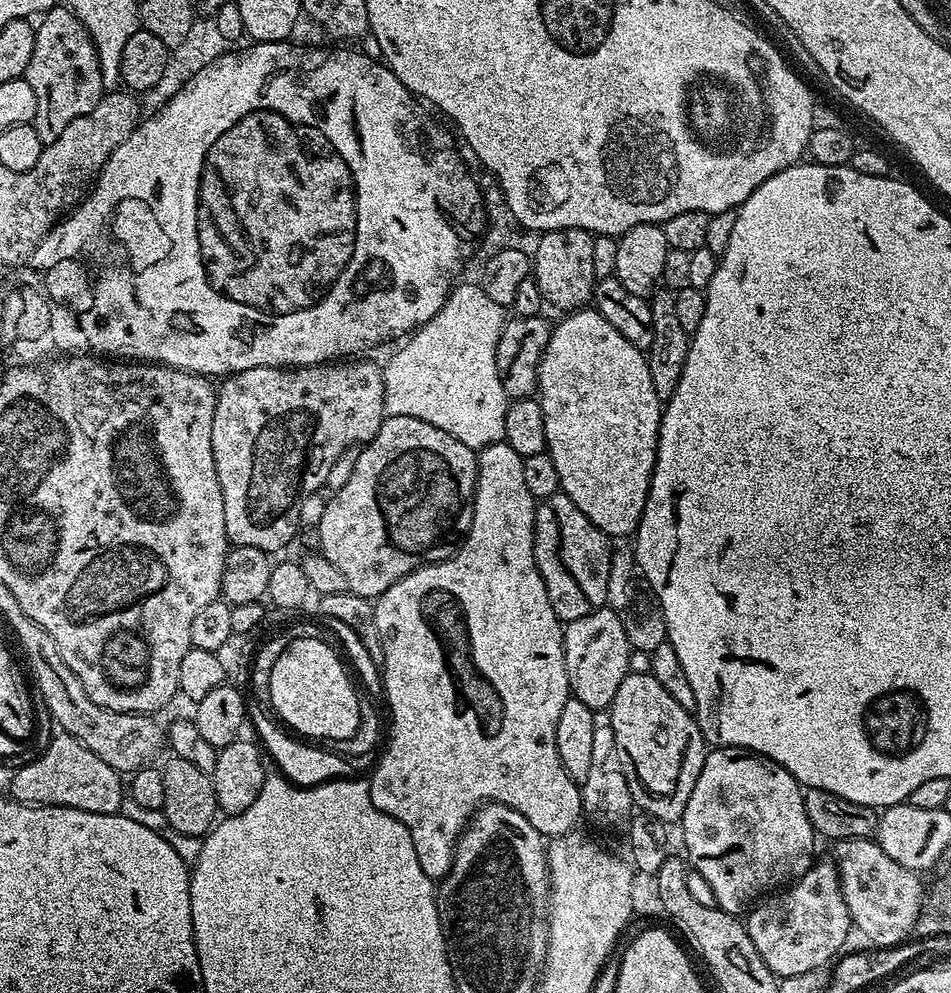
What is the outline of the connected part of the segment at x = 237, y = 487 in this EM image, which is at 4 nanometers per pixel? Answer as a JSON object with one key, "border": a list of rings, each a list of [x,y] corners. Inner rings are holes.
{"border":[[[368,358],[360,359],[345,359],[343,362],[329,362],[327,364],[309,364],[307,366],[293,366],[291,368],[251,368],[250,370],[242,370],[241,372],[234,372],[231,376],[227,377],[223,381],[224,385],[219,385],[216,393],[216,409],[214,410],[214,438],[212,439],[212,445],[214,446],[214,466],[216,467],[216,473],[218,474],[218,482],[220,483],[220,489],[222,490],[222,502],[224,503],[224,509],[226,510],[226,534],[228,535],[228,543],[232,546],[254,546],[260,547],[266,553],[275,554],[279,548],[284,548],[292,539],[296,536],[296,528],[300,524],[300,503],[304,496],[309,496],[311,492],[320,492],[325,487],[327,482],[327,475],[330,473],[330,468],[334,466],[335,460],[343,454],[350,447],[356,445],[363,446],[368,443],[369,440],[374,438],[374,434],[378,434],[378,430],[384,424],[386,419],[386,413],[384,411],[384,373],[381,365],[378,363],[371,364],[370,361],[364,360]]]}

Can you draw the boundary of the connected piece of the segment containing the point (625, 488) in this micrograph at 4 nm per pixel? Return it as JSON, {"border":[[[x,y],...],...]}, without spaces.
{"border":[[[595,307],[577,308],[575,312],[569,312],[563,318],[565,320],[560,325],[557,323],[553,327],[552,338],[540,363],[538,399],[542,406],[542,422],[546,422],[546,451],[558,469],[560,491],[568,495],[570,502],[574,502],[574,506],[578,506],[578,510],[582,510],[582,514],[586,514],[586,518],[590,518],[590,522],[594,522],[594,526],[598,526],[598,530],[605,532],[609,538],[631,537],[640,525],[642,510],[646,506],[646,498],[650,490],[652,471],[656,465],[662,401],[660,395],[654,390],[654,378],[650,378],[647,355],[638,346],[626,342],[626,338],[622,338],[622,334],[618,334],[618,330],[614,330],[614,326],[610,326],[610,322],[606,322],[606,318],[597,312]]]}

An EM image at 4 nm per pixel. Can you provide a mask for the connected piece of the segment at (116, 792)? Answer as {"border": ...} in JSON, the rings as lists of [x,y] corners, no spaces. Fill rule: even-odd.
{"border":[[[56,734],[45,746],[41,756],[22,765],[13,774],[8,788],[11,799],[20,804],[49,804],[107,816],[117,815],[120,812],[120,803],[126,798],[121,773],[106,766],[106,762],[102,762],[102,758],[94,754],[94,750],[82,746],[78,738],[67,734]]]}

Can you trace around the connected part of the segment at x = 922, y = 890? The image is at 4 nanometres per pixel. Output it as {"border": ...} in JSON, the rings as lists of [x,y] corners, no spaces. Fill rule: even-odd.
{"border":[[[850,838],[849,840],[835,841],[836,848],[830,853],[831,859],[840,871],[840,885],[842,894],[846,898],[846,910],[850,910],[852,927],[858,933],[861,932],[869,945],[877,949],[890,948],[901,945],[909,939],[908,931],[915,929],[919,922],[921,908],[925,906],[926,884],[920,881],[921,877],[912,872],[906,866],[898,866],[886,850],[877,844],[875,839]]]}

